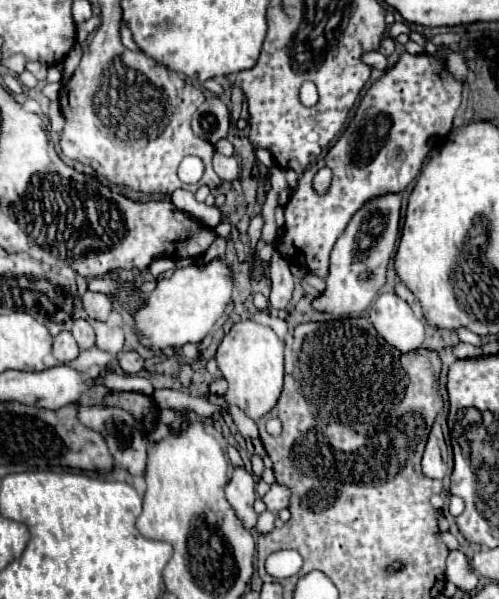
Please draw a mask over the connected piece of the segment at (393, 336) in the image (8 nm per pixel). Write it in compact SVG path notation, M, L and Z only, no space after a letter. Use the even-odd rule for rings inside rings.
M382 293L370 307L370 323L398 351L408 353L422 347L424 321L416 319L410 305L394 293Z

